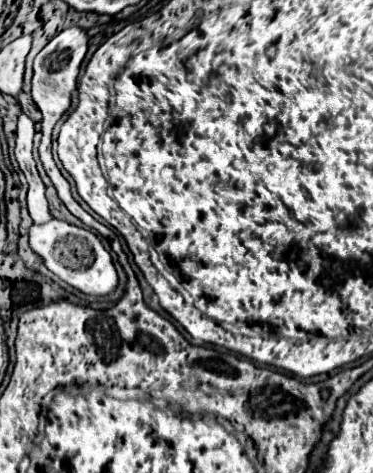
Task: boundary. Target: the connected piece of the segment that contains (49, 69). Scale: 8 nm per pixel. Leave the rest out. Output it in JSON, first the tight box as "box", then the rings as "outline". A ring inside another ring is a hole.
{"box":[32,27,120,241],"outline":[[[68,27],[68,29],[64,29],[62,33],[58,33],[58,35],[36,55],[36,59],[34,59],[32,97],[34,97],[36,107],[38,107],[40,113],[42,113],[42,143],[40,143],[38,153],[40,153],[40,159],[42,159],[44,169],[46,169],[46,175],[50,177],[52,185],[54,185],[56,191],[58,191],[58,197],[60,197],[62,203],[68,207],[68,211],[70,211],[72,215],[76,215],[84,225],[90,225],[92,229],[96,229],[96,231],[98,231],[102,237],[106,237],[108,241],[120,241],[110,227],[98,223],[92,215],[88,215],[88,213],[74,201],[74,197],[70,195],[70,185],[68,185],[68,181],[62,177],[60,169],[56,167],[56,163],[54,163],[54,159],[52,159],[52,151],[50,151],[50,145],[52,145],[52,141],[50,141],[52,129],[54,129],[54,125],[58,123],[58,119],[60,119],[60,117],[70,109],[70,105],[72,105],[72,91],[76,91],[76,81],[78,81],[80,65],[82,65],[82,61],[84,61],[86,51],[88,51],[86,31],[80,29],[80,27]]]}

